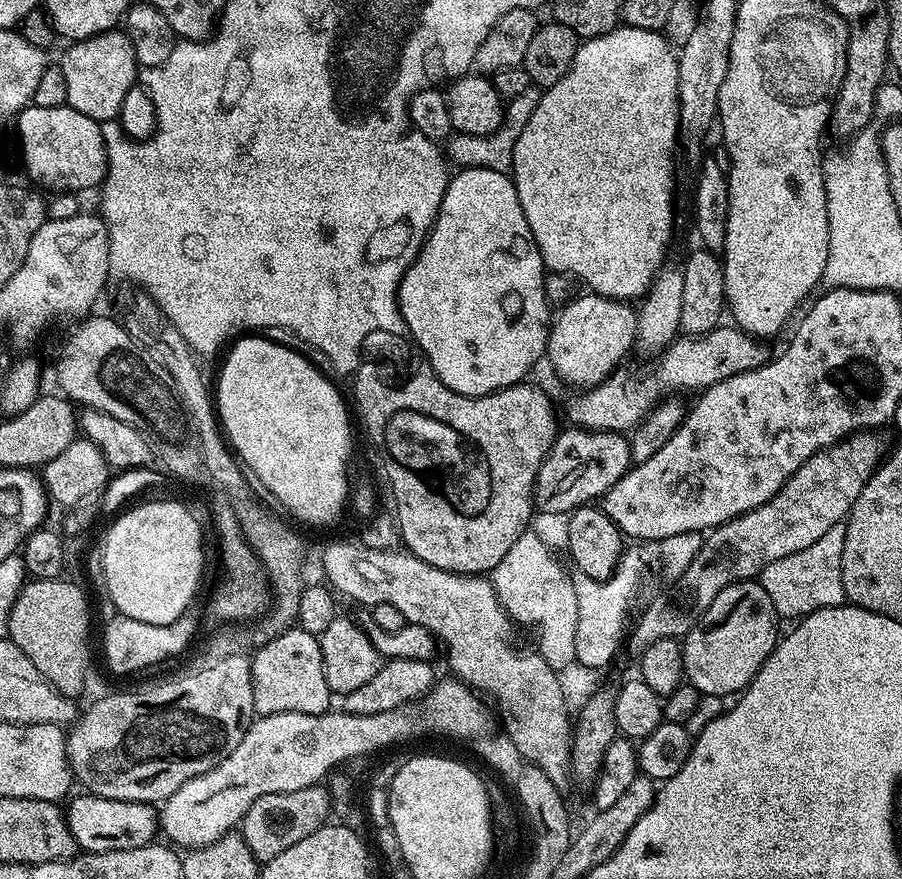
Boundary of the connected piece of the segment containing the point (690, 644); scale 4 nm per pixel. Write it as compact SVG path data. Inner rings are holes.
M743 580L737 584L726 586L696 625L683 637L684 675L687 683L697 689L700 696L716 695L723 698L735 697L743 693L748 684L756 677L758 670L766 662L766 658L776 649L778 617L774 610L774 602L770 602L770 594L756 580Z

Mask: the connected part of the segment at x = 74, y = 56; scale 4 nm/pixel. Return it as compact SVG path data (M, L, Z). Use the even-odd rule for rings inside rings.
M124 30L103 32L75 41L69 48L72 49L62 59L66 74L67 105L99 122L115 121L122 110L127 91L138 80L138 63L128 33Z

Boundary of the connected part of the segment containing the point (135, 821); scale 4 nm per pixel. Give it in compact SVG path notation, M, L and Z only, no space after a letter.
M99 794L91 795L73 795L66 804L70 834L74 834L77 849L85 853L134 850L151 844L157 839L158 812L153 805L115 800Z

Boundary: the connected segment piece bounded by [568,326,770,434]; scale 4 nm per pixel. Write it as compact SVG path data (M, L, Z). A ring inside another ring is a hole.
M721 326L719 328L715 328L714 330L710 330L706 334L702 334L701 336L689 336L687 334L681 335L679 338L672 341L671 344L668 345L667 348L664 349L663 352L659 353L656 365L652 368L652 373L649 376L644 376L641 380L631 380L630 377L627 376L626 373L622 372L623 370L616 370L609 376L608 379L602 381L596 387L591 387L587 390L581 391L578 395L573 398L572 401L568 404L568 416L573 425L577 428L590 428L594 432L619 432L621 434L628 434L635 430L641 423L643 423L645 416L648 415L649 412L653 411L663 401L665 398L671 397L673 394L680 394L676 392L692 392L691 394L699 393L701 390L705 388L709 388L711 384L717 384L718 382L722 382L726 378L730 378L734 374L742 374L743 372L749 372L750 370L754 370L755 368L760 368L763 364L769 363L770 355L768 356L768 348L767 343L761 342L757 337L748 335L747 332L742 331L742 329L735 326Z

